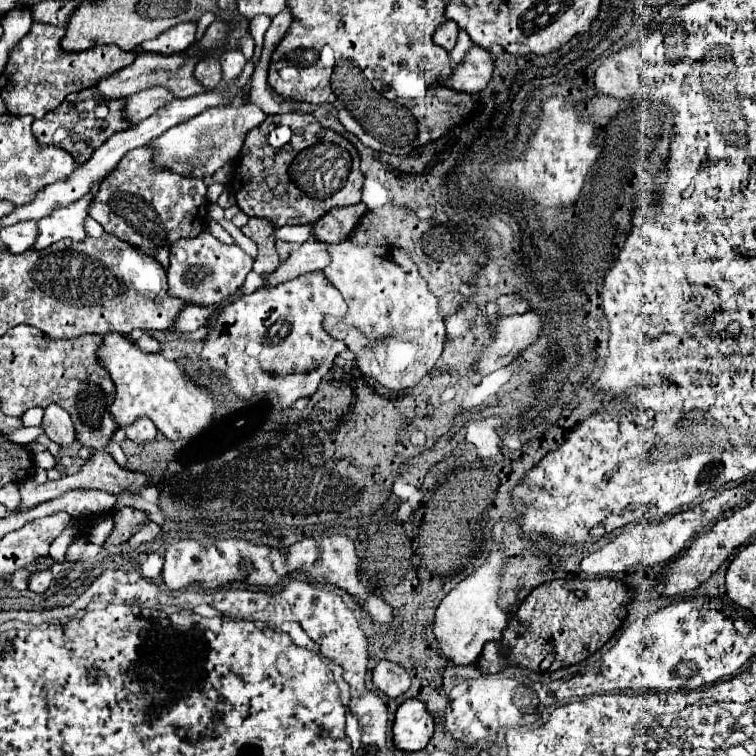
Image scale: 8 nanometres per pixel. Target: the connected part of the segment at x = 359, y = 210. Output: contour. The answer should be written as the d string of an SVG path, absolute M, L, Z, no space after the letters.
M355 203L347 209L333 209L313 225L313 235L323 243L345 241L353 233L355 225L359 223L365 211L365 203Z

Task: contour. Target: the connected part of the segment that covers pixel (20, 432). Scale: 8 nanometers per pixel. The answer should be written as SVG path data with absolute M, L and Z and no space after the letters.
M21 427L21 429L15 429L13 433L9 433L7 439L11 439L13 443L19 443L19 445L29 445L43 433L45 431L41 427Z

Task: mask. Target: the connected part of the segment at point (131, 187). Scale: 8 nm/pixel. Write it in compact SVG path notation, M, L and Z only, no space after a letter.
M139 147L127 153L119 165L115 167L113 175L107 177L95 195L95 201L91 203L89 215L103 225L103 229L117 239L135 245L149 257L155 257L163 269L169 267L169 249L171 243L183 239L183 237L197 237L201 231L207 229L207 219L209 219L209 201L205 197L207 185L197 179L197 177L181 177L171 171L155 171L153 169L153 149L149 147Z

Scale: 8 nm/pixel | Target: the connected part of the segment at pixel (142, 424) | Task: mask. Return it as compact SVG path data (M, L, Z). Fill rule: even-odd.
M139 419L139 421L135 421L135 425L129 425L125 429L125 435L127 435L127 439L131 439L137 445L147 445L157 439L157 429L151 421Z

